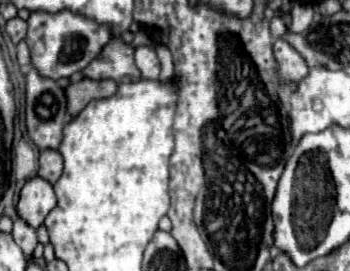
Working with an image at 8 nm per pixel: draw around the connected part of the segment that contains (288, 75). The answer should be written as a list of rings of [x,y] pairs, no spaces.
[[[282,38],[274,42],[274,58],[278,62],[278,72],[286,82],[300,82],[308,74],[304,58]]]

